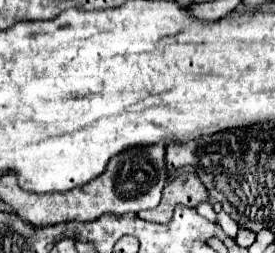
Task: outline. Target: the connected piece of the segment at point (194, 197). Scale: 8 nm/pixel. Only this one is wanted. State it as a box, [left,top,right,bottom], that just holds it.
[138,173,208,223]

